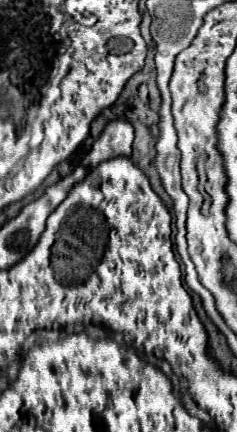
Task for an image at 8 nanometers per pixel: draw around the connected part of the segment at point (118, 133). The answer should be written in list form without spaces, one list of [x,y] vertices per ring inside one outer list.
[[[114,118],[106,124],[96,140],[96,164],[114,158],[118,154],[130,156],[134,140],[134,126],[126,118]]]

